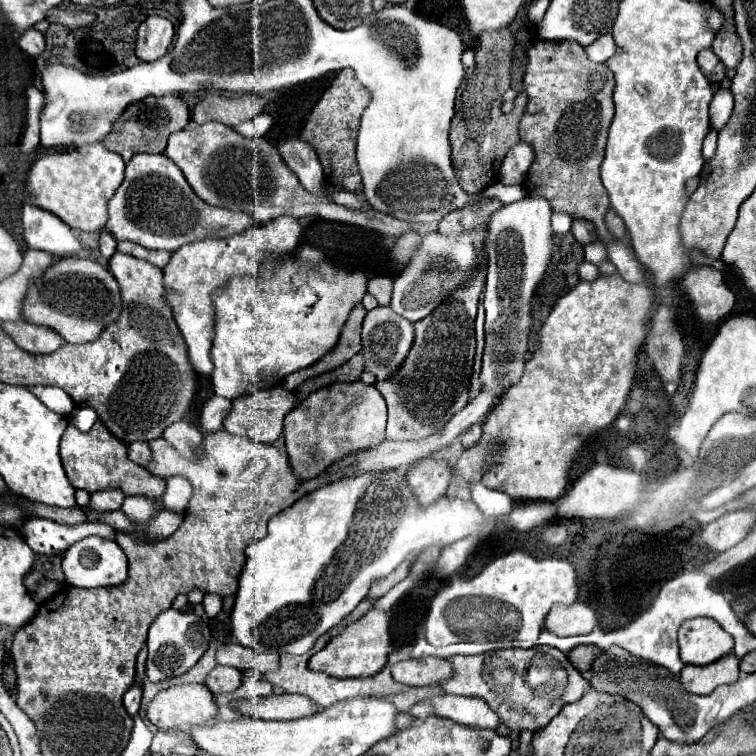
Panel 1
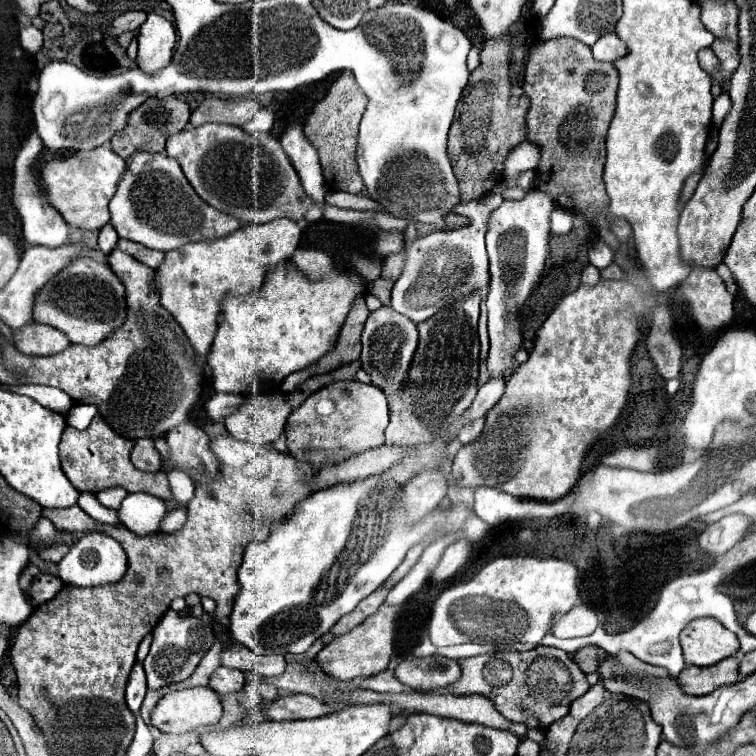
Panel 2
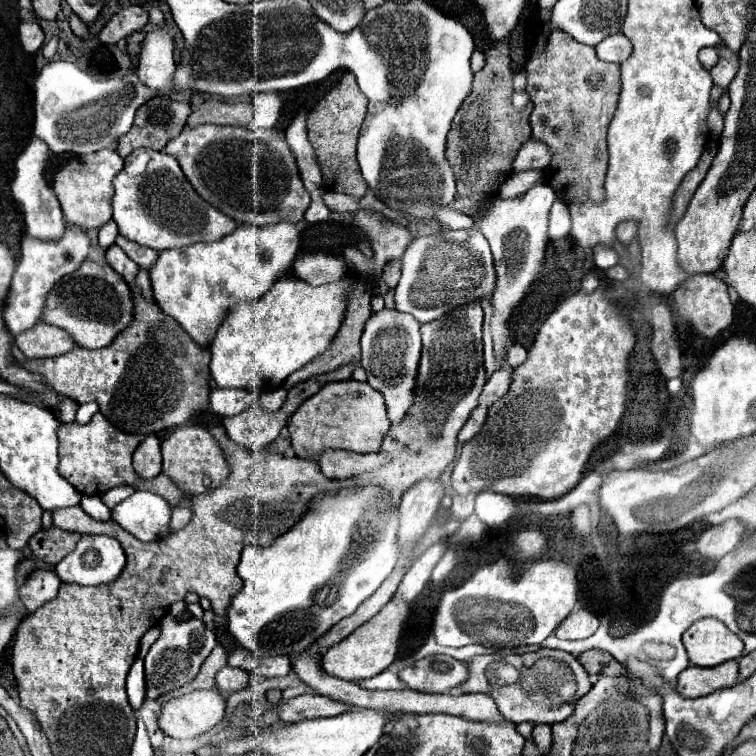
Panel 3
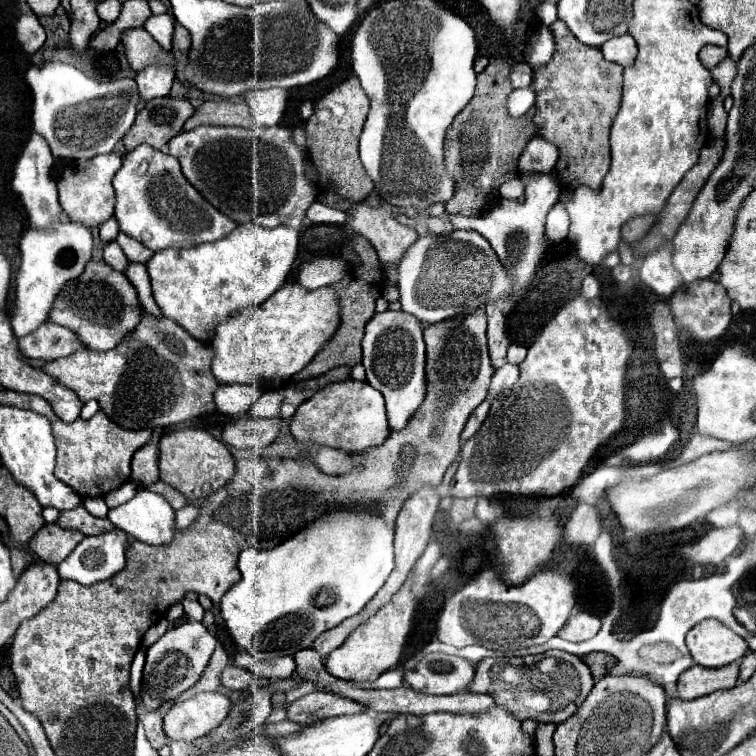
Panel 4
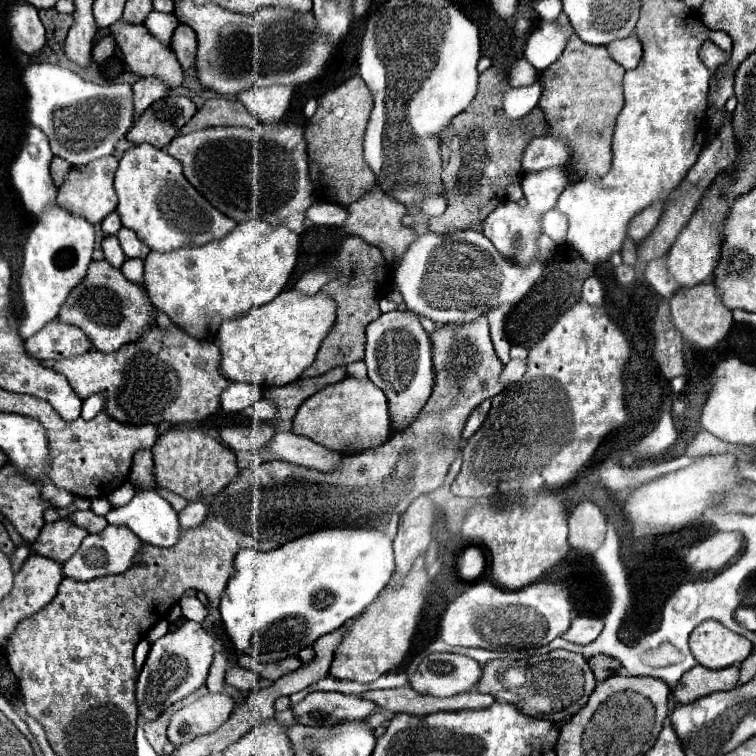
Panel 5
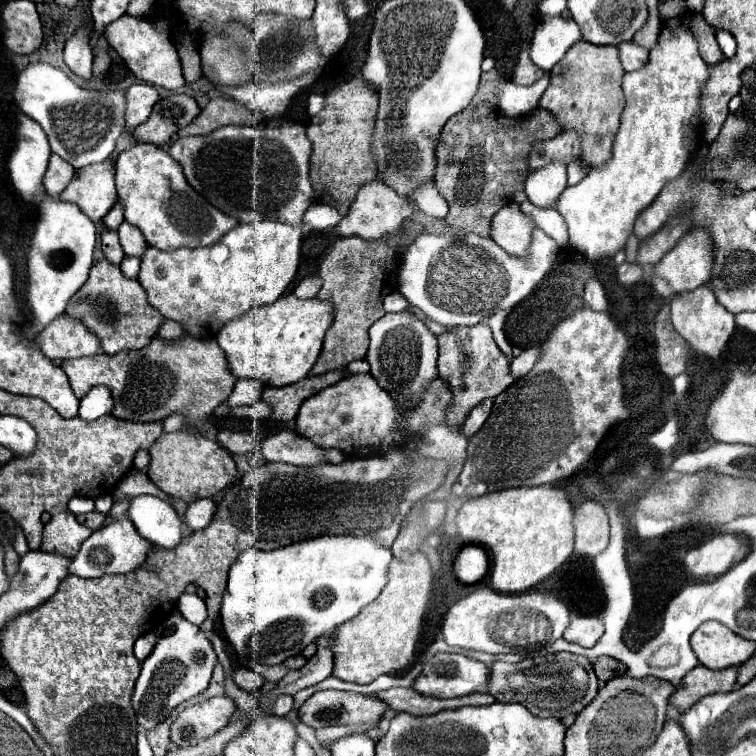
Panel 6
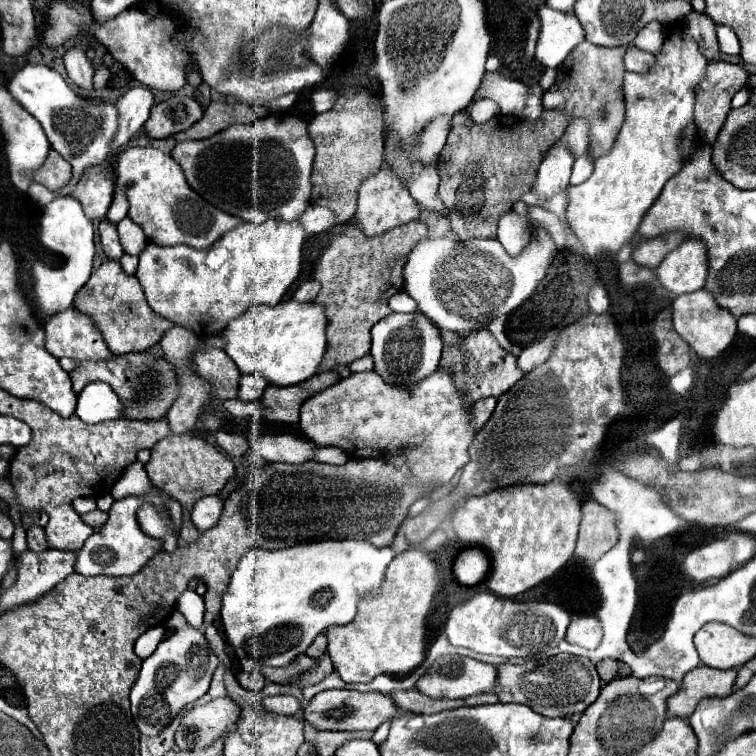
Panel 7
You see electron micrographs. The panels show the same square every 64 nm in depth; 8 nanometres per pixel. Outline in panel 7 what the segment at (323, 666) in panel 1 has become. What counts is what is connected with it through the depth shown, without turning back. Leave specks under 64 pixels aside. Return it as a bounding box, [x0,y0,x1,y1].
[326,550,438,682]

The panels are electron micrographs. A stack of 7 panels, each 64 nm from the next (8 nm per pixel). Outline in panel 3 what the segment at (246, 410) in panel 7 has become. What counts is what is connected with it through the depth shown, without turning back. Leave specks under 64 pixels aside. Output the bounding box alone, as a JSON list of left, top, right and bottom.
[258,388,286,412]

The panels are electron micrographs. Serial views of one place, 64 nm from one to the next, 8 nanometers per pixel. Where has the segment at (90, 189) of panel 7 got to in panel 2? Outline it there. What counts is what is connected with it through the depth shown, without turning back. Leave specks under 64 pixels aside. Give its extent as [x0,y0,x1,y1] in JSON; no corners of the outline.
[38,146,124,230]

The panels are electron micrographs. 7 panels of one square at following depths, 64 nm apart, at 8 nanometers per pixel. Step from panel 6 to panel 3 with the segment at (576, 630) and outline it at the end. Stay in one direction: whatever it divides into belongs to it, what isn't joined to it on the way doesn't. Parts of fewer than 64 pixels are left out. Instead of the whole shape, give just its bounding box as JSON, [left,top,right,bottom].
[554,608,598,640]

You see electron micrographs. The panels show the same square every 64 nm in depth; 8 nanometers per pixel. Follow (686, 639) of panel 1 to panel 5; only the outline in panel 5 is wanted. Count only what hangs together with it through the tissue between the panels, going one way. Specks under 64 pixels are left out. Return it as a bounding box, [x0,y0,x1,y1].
[690,620,752,670]

